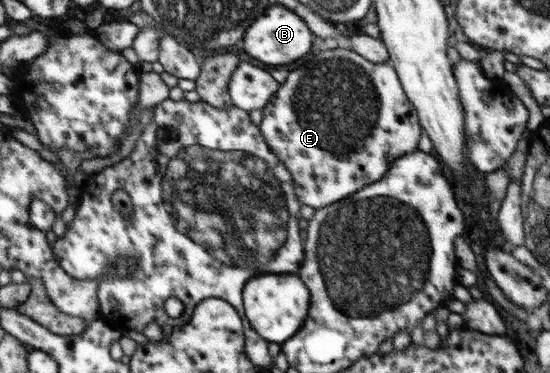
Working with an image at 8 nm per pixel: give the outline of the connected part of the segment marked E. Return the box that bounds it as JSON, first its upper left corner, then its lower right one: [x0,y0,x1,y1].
[258,46,422,210]

